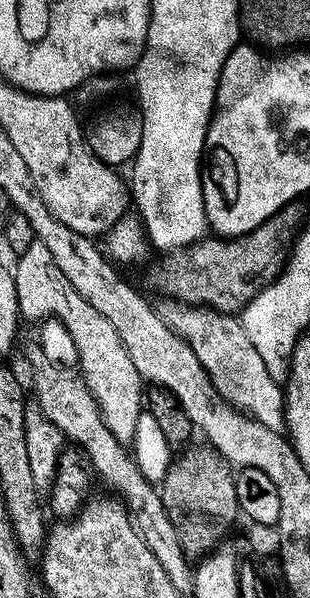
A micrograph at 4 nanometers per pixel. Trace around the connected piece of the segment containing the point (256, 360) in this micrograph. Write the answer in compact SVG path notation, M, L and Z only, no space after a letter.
M164 299L158 305L159 317L168 324L197 354L201 366L211 379L216 393L223 396L230 407L246 414L266 428L282 429L285 424L285 392L279 383L265 370L261 354L253 350L249 334L234 315L215 312L211 308L191 307L178 300Z

